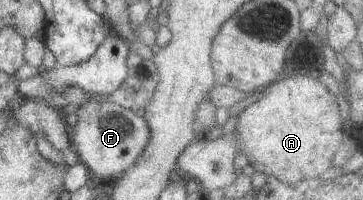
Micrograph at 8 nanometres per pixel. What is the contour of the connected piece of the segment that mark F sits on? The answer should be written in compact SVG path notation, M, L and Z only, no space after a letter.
M83 99L74 112L77 122L69 128L69 138L76 158L104 183L117 179L138 158L146 145L149 131L143 117L111 101Z

